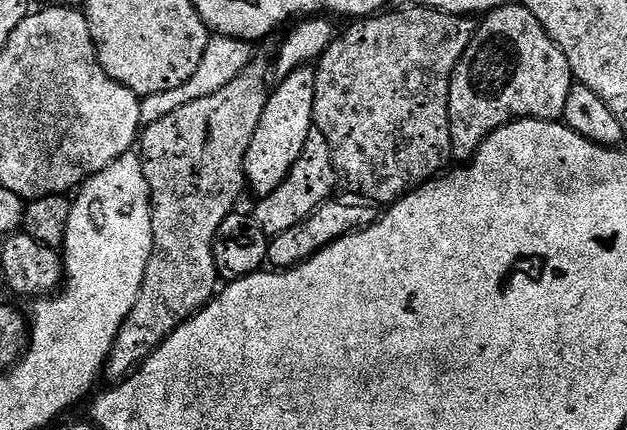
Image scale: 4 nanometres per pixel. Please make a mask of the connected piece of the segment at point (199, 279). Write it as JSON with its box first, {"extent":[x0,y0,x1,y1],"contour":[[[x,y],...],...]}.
{"extent":[104,66,270,382],"contour":[[[250,66],[245,71],[240,72],[234,80],[227,86],[223,86],[219,90],[209,92],[203,98],[192,100],[186,104],[176,105],[166,116],[161,116],[153,125],[146,127],[139,136],[139,159],[141,169],[149,183],[149,202],[153,213],[151,214],[151,234],[153,235],[153,249],[151,250],[151,258],[147,262],[147,270],[143,278],[143,286],[139,290],[139,298],[135,302],[135,306],[131,310],[131,314],[127,314],[126,320],[122,324],[122,328],[118,332],[117,340],[114,342],[113,349],[109,355],[109,361],[105,363],[104,375],[110,376],[113,382],[120,382],[133,375],[140,368],[151,353],[162,344],[162,342],[177,329],[180,324],[190,320],[196,312],[209,305],[210,300],[216,297],[219,291],[219,277],[217,267],[215,266],[215,258],[213,257],[213,243],[215,242],[215,234],[219,230],[219,226],[223,226],[223,218],[227,218],[235,211],[237,199],[241,196],[241,191],[246,191],[245,182],[245,155],[247,154],[247,146],[251,146],[251,138],[255,138],[255,126],[259,126],[259,118],[263,118],[263,110],[265,103],[269,100],[270,89],[265,88],[265,72],[256,66]]]}

